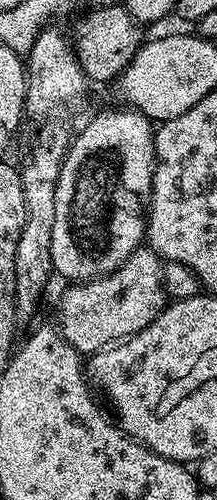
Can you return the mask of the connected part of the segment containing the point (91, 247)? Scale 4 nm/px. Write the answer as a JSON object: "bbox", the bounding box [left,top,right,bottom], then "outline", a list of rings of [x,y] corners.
{"bbox":[50,108,154,284],"outline":[[[120,108],[124,110],[104,110],[101,114],[96,114],[84,127],[79,127],[78,133],[73,137],[72,144],[68,148],[68,154],[64,158],[64,163],[60,166],[60,175],[58,176],[58,188],[54,192],[54,232],[50,236],[50,256],[52,257],[52,269],[57,275],[60,274],[64,278],[69,278],[69,283],[75,284],[78,282],[88,282],[91,278],[103,278],[105,274],[114,272],[123,262],[129,258],[131,254],[135,254],[137,250],[141,249],[142,243],[146,238],[146,203],[149,201],[152,193],[152,172],[154,169],[154,126],[145,114],[141,114],[139,110],[133,110],[131,108]]]}

